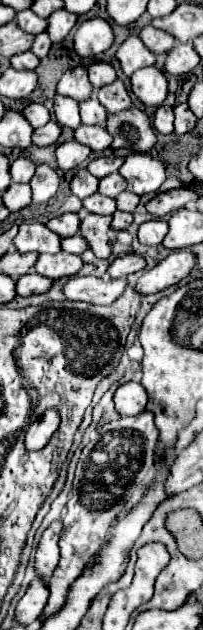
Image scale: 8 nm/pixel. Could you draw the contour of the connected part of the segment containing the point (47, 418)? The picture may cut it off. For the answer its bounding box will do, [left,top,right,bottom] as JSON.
[26,408,60,450]

